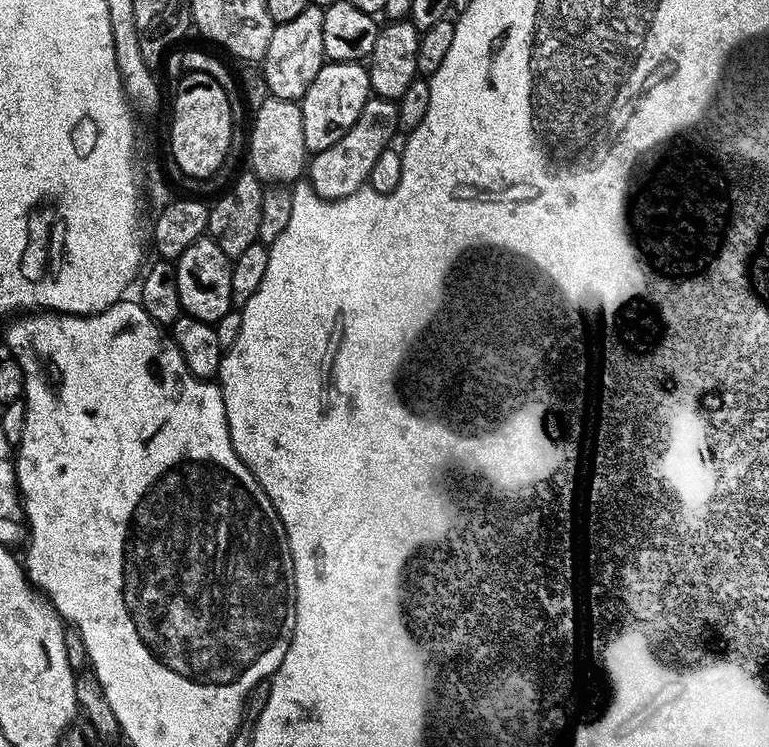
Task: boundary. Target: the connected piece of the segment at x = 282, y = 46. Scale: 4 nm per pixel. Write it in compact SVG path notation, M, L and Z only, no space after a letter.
M310 6L298 14L298 18L290 18L290 22L275 25L270 34L270 46L266 46L266 54L262 61L262 71L266 78L269 93L277 100L300 101L310 90L310 82L318 78L318 70L326 63L322 46L322 18L324 9Z

